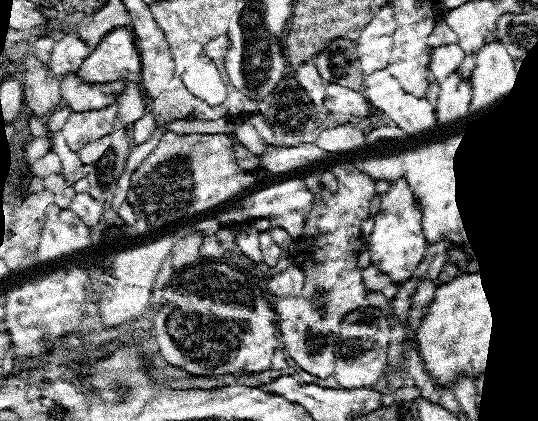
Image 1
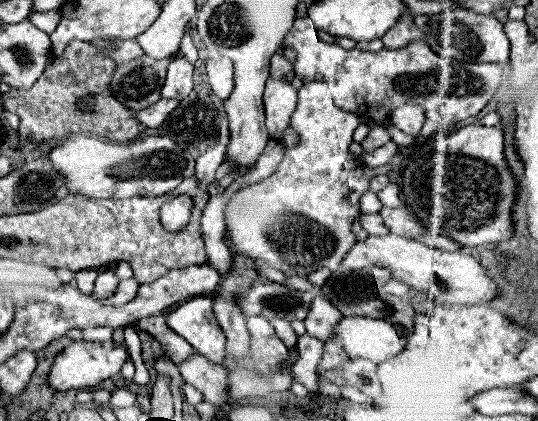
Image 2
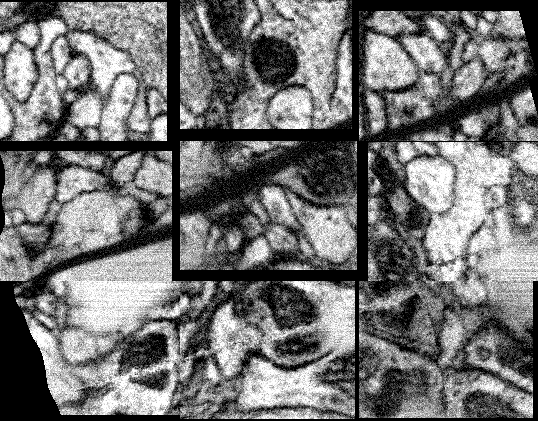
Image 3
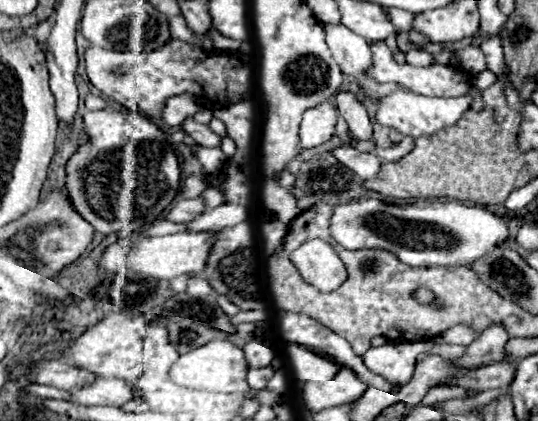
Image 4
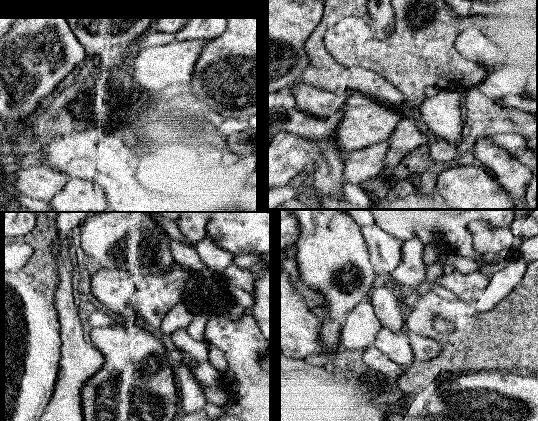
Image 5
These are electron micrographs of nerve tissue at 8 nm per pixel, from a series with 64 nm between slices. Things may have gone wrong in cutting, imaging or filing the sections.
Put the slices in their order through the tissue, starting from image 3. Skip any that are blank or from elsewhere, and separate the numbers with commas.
3, 5, 4, 1, 2

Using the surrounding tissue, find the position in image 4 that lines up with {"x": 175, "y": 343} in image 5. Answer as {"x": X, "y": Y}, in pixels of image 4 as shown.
{"x": 184, "y": 126}

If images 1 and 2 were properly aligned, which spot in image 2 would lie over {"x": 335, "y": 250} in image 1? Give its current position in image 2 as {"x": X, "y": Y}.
{"x": 367, "y": 73}

